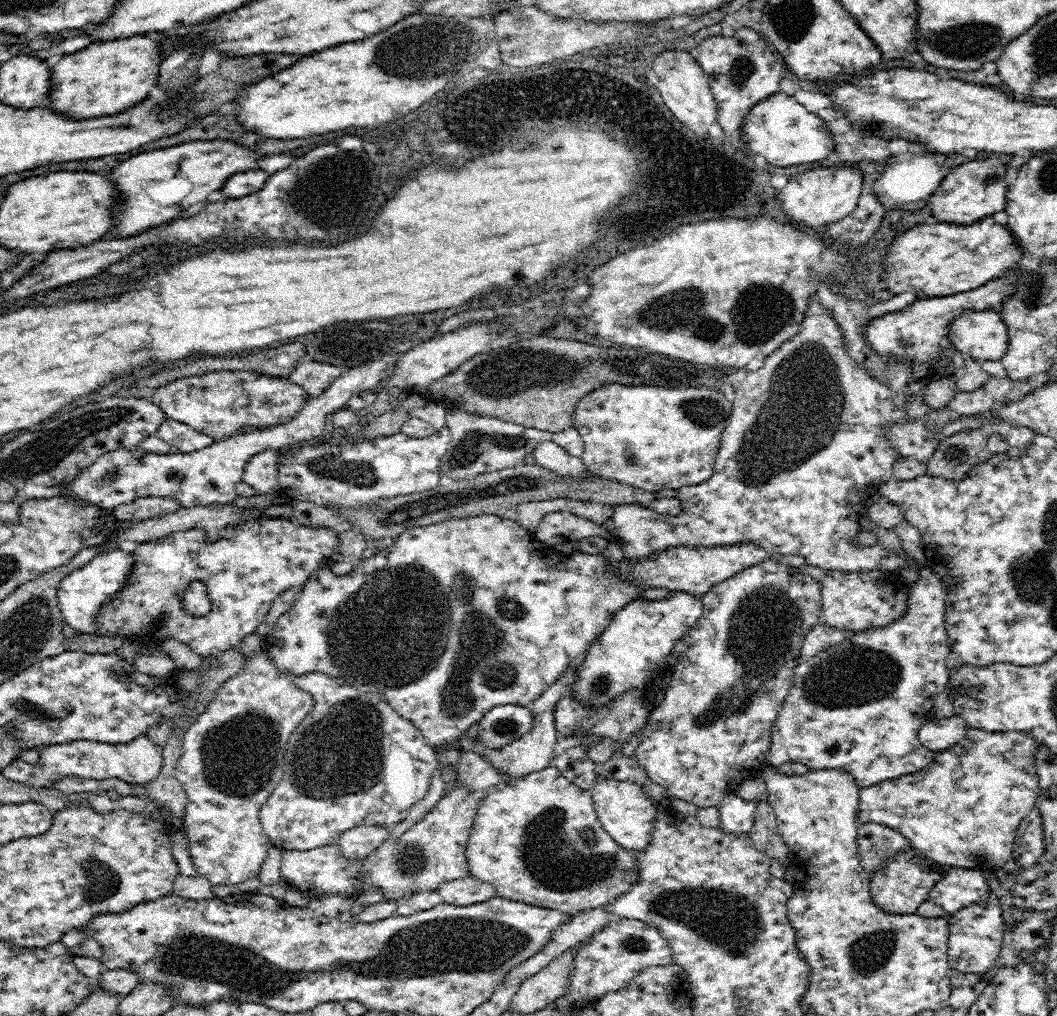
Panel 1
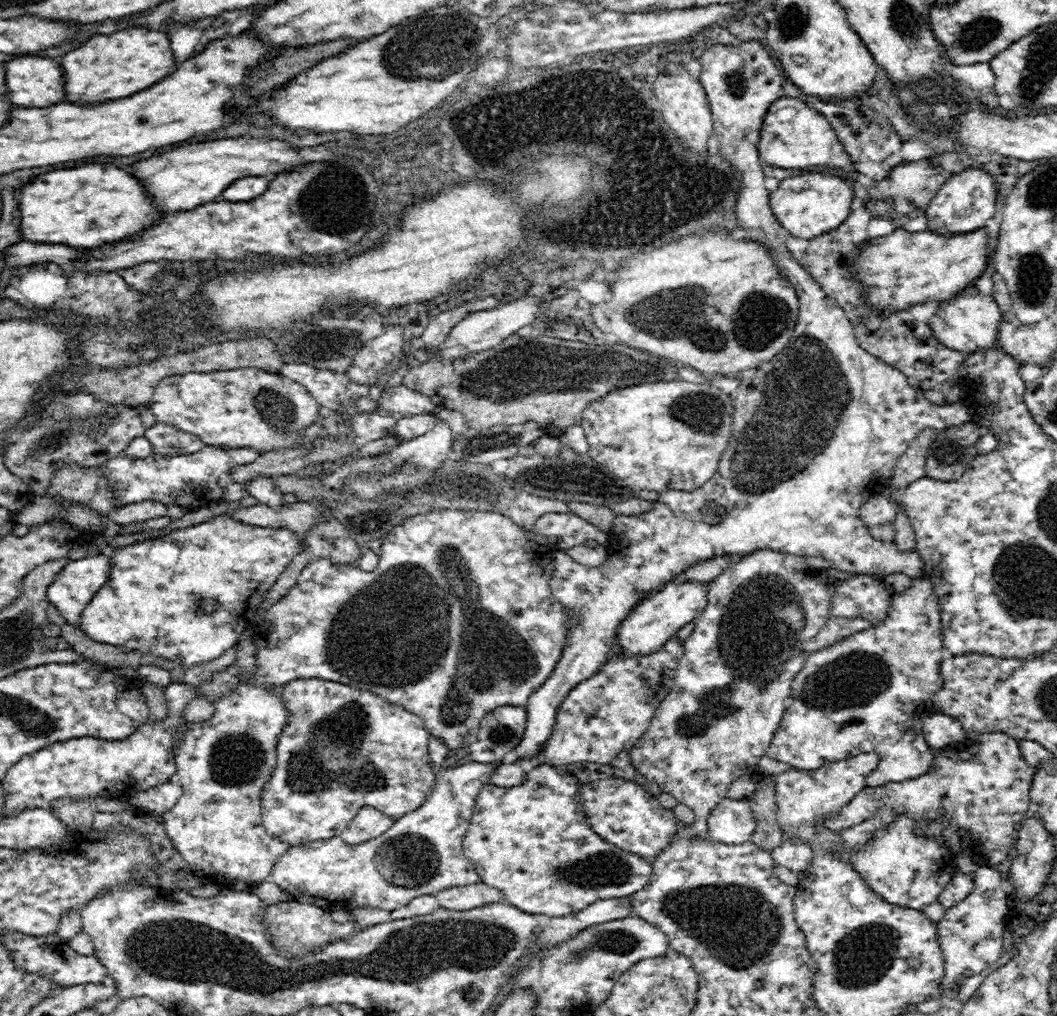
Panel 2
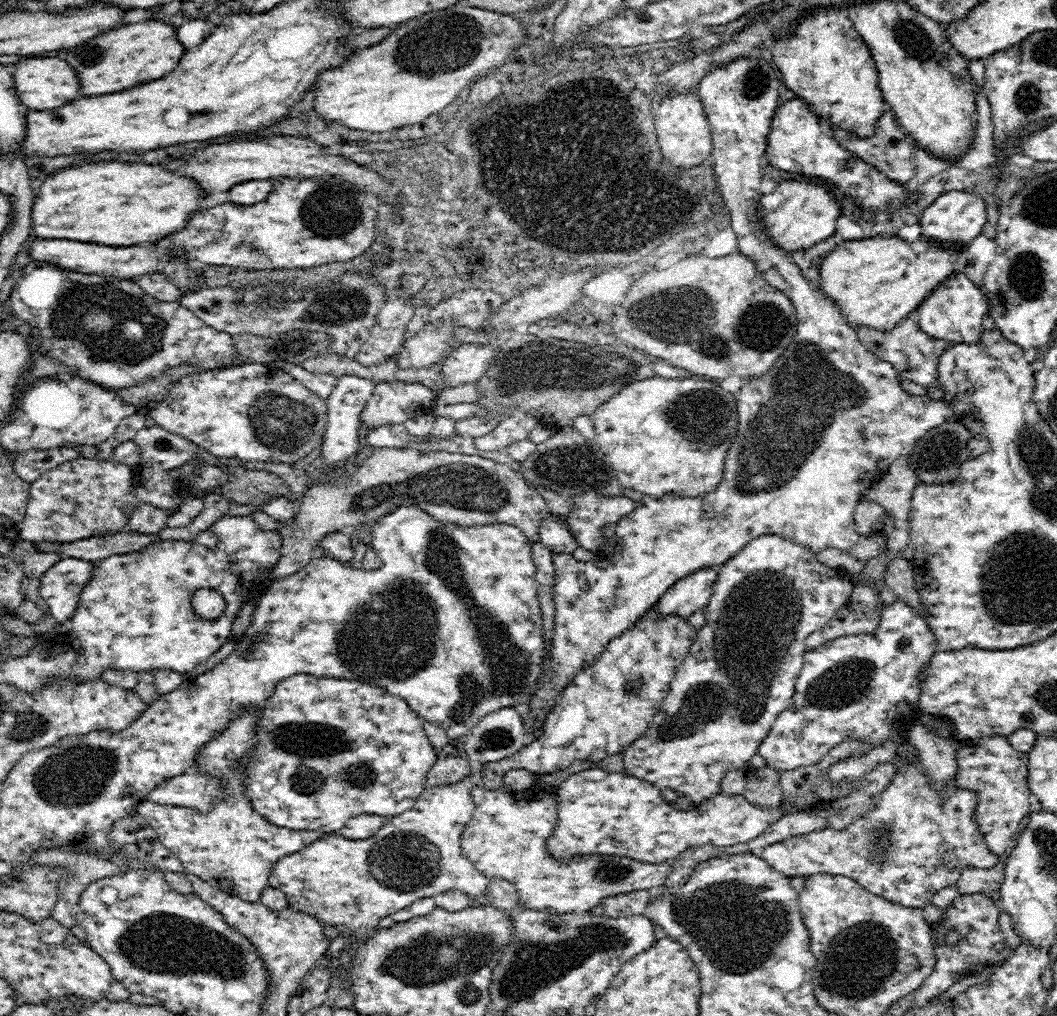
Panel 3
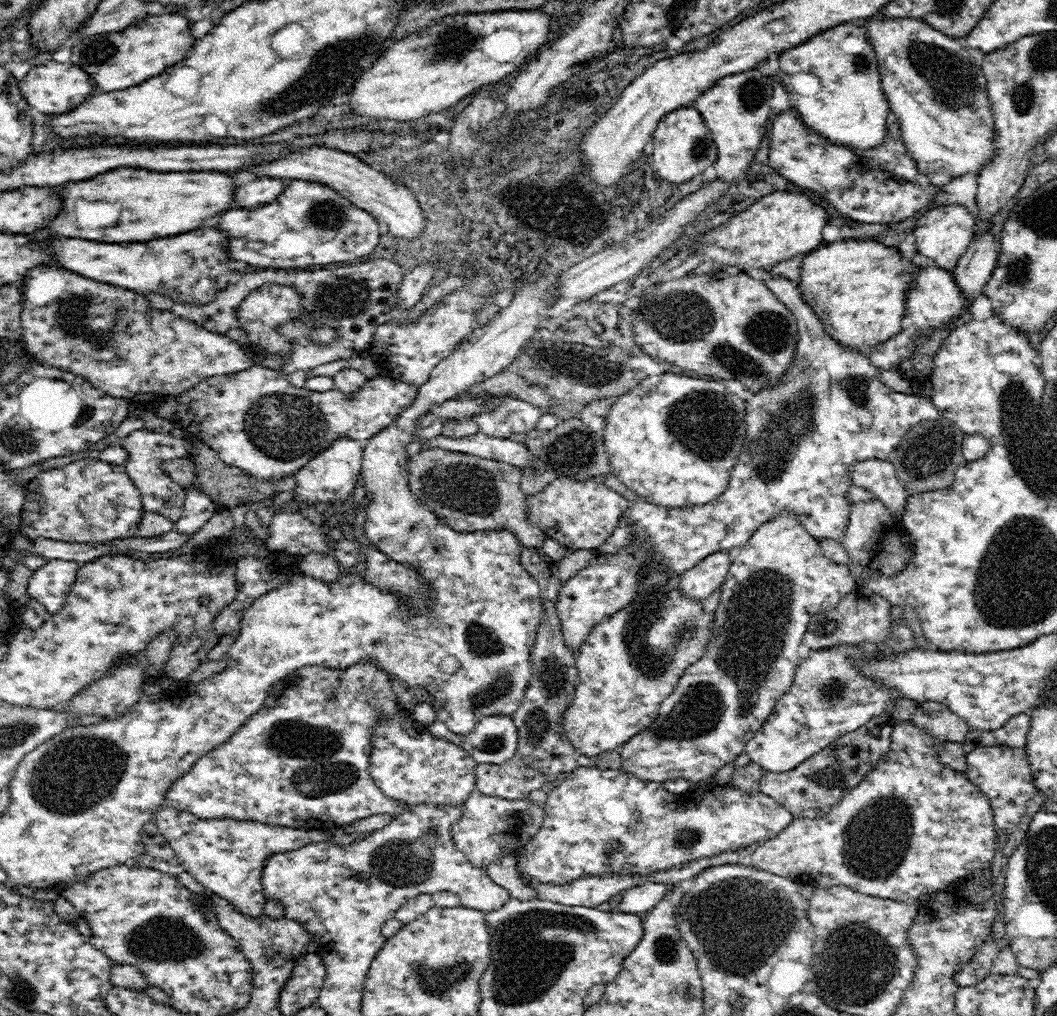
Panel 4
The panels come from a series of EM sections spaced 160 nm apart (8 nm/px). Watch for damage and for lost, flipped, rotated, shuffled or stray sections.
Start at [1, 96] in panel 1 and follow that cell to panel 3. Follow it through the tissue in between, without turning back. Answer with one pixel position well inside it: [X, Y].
[48, 83]

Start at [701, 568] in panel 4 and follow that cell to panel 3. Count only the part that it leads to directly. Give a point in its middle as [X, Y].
[686, 597]

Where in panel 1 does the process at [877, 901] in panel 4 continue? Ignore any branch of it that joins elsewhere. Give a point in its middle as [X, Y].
[869, 970]

